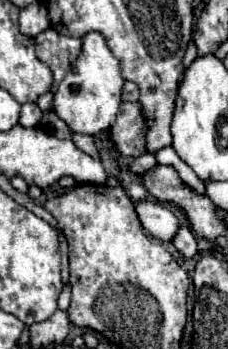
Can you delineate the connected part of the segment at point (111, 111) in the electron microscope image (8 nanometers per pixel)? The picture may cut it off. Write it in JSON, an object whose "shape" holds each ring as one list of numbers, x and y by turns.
{"shape":[[87,33,83,39,81,55,55,91,53,111,75,133,97,135,101,131,107,131,113,125,121,105,123,81,125,79,121,77,121,63,113,57,105,39,99,33]]}

